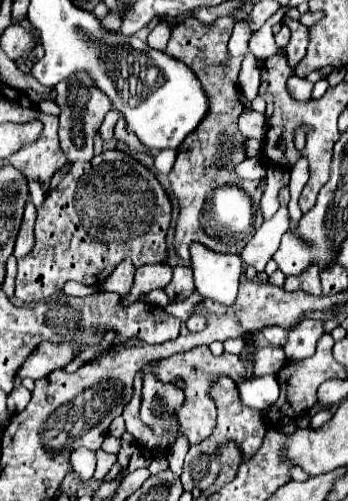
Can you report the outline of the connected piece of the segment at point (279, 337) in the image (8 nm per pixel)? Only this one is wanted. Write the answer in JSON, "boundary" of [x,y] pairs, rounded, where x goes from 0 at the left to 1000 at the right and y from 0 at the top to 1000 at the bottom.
{"boundary":[[[773,649],[761,657],[750,657],[750,669],[779,685],[779,689],[813,689],[819,685],[819,673],[825,673],[825,661],[802,649]]]}

